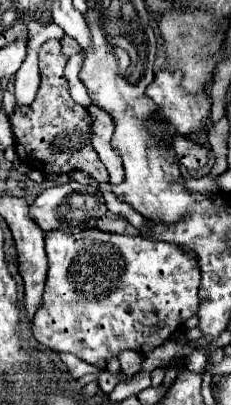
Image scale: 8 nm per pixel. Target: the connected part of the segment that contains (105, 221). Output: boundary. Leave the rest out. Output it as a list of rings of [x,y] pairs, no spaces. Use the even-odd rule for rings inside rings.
[[[107,211],[107,215],[103,219],[99,219],[99,223],[95,225],[95,229],[101,229],[101,231],[107,231],[107,233],[123,233],[125,231],[125,221],[121,217],[117,217],[115,213]]]

